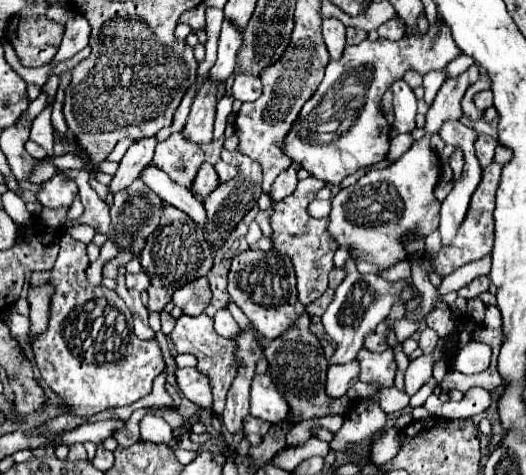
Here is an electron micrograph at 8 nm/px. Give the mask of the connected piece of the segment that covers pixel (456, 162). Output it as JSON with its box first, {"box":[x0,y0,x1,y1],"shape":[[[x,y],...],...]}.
{"box":[450,149,464,183],"shape":[[[456,149],[454,155],[450,157],[450,167],[452,167],[452,171],[454,171],[452,183],[456,183],[458,177],[462,177],[462,167],[464,167],[464,159],[462,159],[462,151],[460,151],[460,149]]]}

